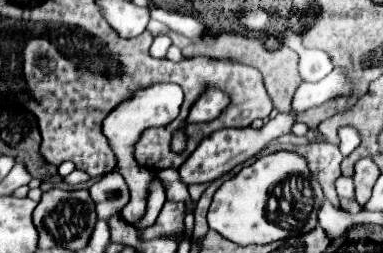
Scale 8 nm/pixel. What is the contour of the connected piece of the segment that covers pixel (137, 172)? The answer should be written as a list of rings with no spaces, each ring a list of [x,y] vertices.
[[[153,83],[149,87],[141,87],[135,89],[127,99],[123,99],[117,107],[113,107],[107,117],[103,119],[103,135],[107,137],[115,157],[117,157],[117,167],[115,171],[119,171],[123,175],[123,179],[129,185],[131,191],[131,201],[123,207],[121,217],[135,225],[147,209],[147,183],[151,181],[151,171],[141,167],[135,161],[135,143],[139,141],[139,137],[143,135],[143,131],[147,127],[155,127],[155,125],[165,125],[171,123],[171,119],[175,119],[175,115],[179,115],[179,107],[183,103],[183,91],[179,85],[173,83]]]

